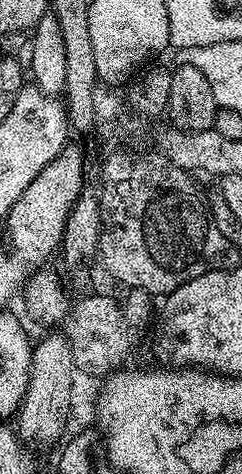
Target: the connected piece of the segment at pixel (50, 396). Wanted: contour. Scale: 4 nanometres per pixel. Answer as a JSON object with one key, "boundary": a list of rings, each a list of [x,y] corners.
{"boundary":[[[63,333],[47,335],[40,343],[36,342],[32,346],[29,381],[25,397],[17,412],[18,432],[28,444],[55,442],[58,444],[68,434],[67,418],[71,415],[71,394],[75,391],[75,373],[77,366],[73,349],[70,348],[70,343]]]}

